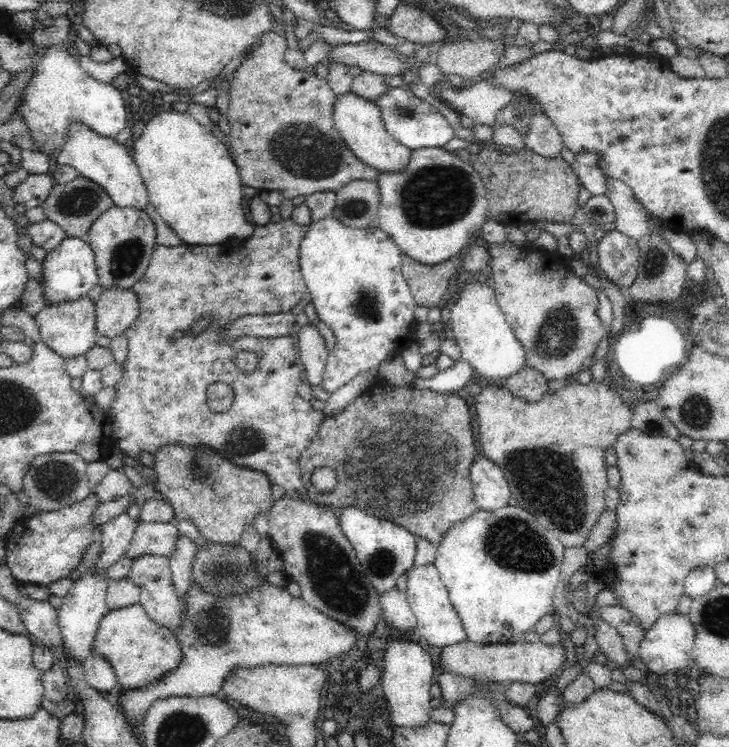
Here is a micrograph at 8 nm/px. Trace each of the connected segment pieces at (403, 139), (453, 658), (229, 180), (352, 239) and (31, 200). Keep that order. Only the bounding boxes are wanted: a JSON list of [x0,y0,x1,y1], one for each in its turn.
[[376,85,454,150],[440,639,566,684],[131,109,255,245],[299,215,416,395],[13,173,54,208]]

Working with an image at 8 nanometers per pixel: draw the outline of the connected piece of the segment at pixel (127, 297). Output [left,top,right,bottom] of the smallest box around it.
[95,288,138,340]

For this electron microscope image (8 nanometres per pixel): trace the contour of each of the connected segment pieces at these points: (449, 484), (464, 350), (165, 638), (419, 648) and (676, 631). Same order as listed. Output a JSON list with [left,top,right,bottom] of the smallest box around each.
[[299,378,478,546],[448,280,525,380],[93,604,182,689],[381,639,434,731],[637,612,695,674]]

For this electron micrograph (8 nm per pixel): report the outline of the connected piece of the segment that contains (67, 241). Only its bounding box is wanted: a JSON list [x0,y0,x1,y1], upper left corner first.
[41,236,98,303]

